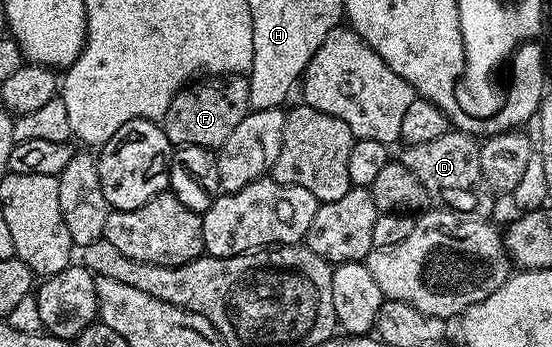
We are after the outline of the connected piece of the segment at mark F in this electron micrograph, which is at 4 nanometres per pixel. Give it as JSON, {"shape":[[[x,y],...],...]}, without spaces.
{"shape":[[[215,74],[210,78],[203,78],[180,88],[178,94],[173,98],[169,110],[161,118],[161,127],[173,146],[205,146],[218,150],[225,142],[225,138],[229,138],[229,134],[233,134],[233,129],[239,125],[241,118],[247,116],[250,108],[249,79],[246,75]]]}

